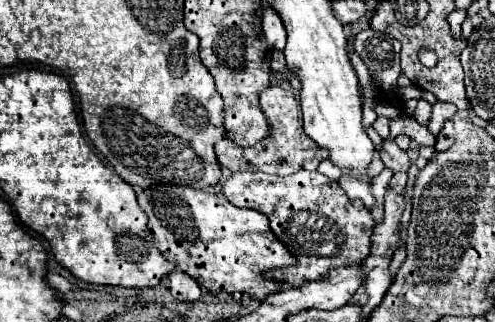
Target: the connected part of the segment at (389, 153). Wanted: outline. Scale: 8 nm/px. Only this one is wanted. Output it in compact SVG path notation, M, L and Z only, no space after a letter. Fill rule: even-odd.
M383 141L383 149L381 149L381 159L385 163L385 167L391 167L393 171L409 171L409 157L403 149L399 149L393 141Z

